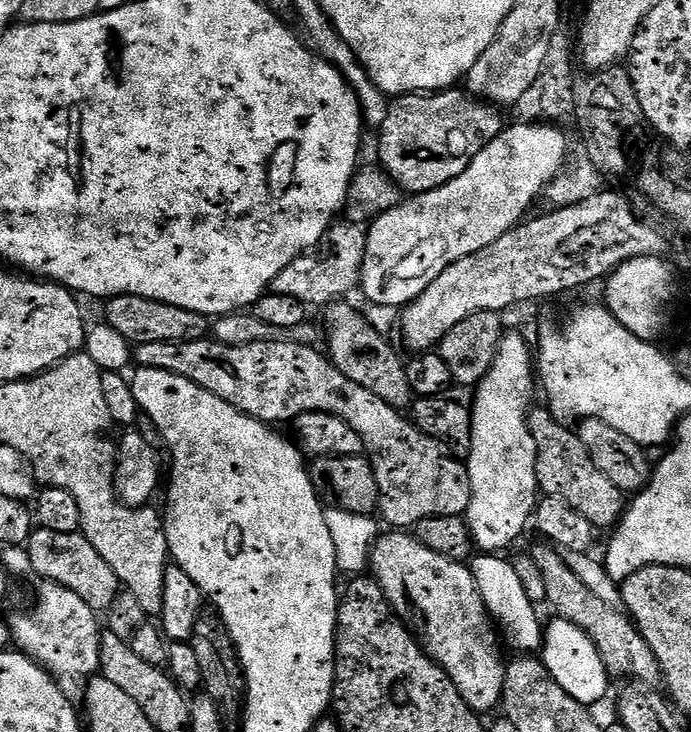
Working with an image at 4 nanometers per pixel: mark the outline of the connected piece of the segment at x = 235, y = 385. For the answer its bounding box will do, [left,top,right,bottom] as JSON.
[134,338,472,530]

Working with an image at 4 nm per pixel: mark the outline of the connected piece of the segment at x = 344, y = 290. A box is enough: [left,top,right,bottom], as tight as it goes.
[270,222,368,306]

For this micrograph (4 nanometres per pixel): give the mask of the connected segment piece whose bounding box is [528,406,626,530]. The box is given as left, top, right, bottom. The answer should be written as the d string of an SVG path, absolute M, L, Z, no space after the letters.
M533 407L528 425L536 443L536 482L545 496L566 498L580 514L590 518L597 530L615 529L626 512L626 496L620 491L590 458L590 450L580 441L579 435L564 424L559 424L546 409Z

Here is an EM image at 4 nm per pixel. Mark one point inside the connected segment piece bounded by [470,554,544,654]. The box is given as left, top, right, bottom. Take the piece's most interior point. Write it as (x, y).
(515, 614)

